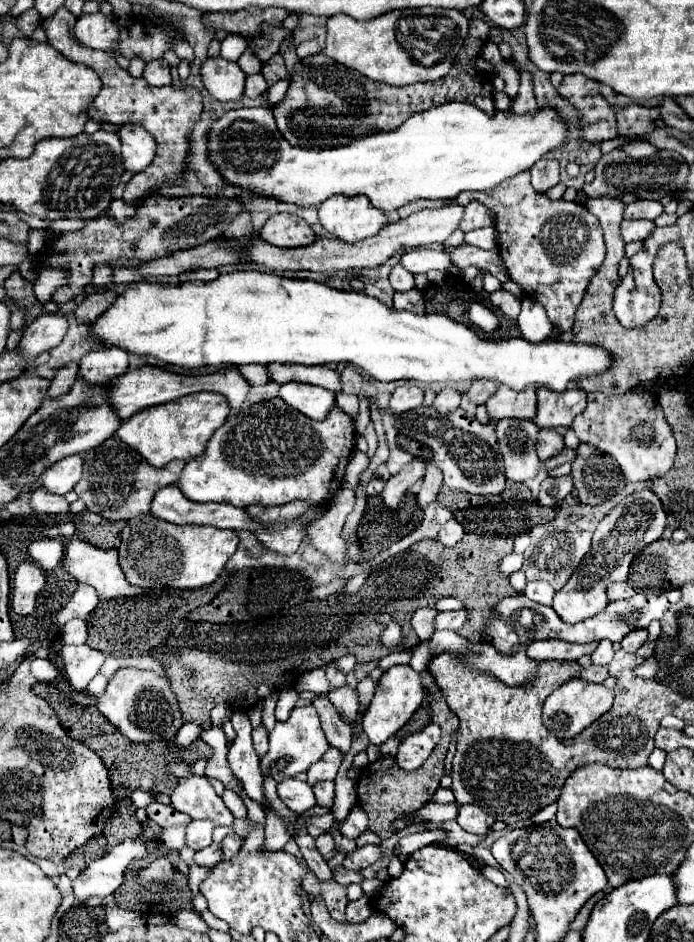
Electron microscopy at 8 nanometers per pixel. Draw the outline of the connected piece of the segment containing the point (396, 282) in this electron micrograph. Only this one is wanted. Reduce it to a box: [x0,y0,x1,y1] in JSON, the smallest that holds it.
[389,266,415,292]

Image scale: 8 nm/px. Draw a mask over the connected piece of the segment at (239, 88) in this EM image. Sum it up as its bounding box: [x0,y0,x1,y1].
[201,58,247,102]

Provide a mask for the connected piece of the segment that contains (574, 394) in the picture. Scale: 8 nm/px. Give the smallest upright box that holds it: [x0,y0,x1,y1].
[533,384,585,428]

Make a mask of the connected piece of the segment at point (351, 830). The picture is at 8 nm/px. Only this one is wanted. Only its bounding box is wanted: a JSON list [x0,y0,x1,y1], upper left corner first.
[339,806,369,838]

